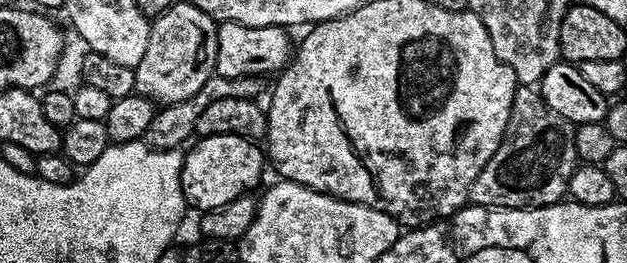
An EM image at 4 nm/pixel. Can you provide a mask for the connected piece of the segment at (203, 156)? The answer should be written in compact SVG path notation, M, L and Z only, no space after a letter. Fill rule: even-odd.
M234 134L197 139L184 152L180 181L185 201L191 207L193 204L194 207L200 208L199 210L218 210L234 202L234 198L251 193L252 187L259 182L260 175L264 172L264 164L266 168L265 153L261 149L259 152L256 148L259 147L253 141Z

